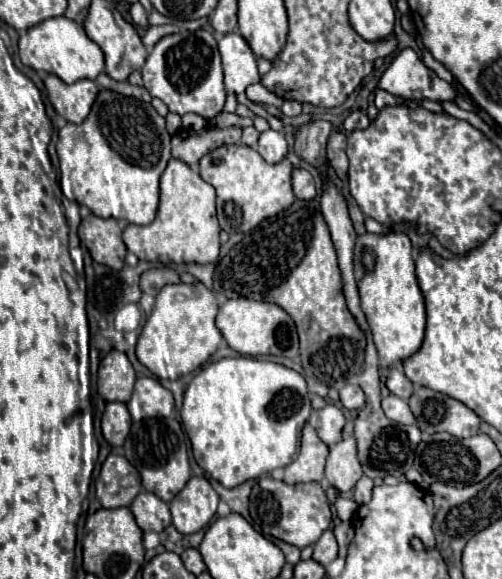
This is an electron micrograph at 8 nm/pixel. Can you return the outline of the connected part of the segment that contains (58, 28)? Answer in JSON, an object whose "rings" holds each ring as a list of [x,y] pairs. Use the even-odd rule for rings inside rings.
{"rings":[[[49,18],[25,32],[21,32],[19,38],[19,58],[25,66],[37,70],[39,74],[55,74],[65,84],[73,84],[77,80],[89,78],[95,80],[97,74],[103,72],[103,52],[101,48],[87,38],[83,26],[77,22],[69,22],[69,18]]]}

